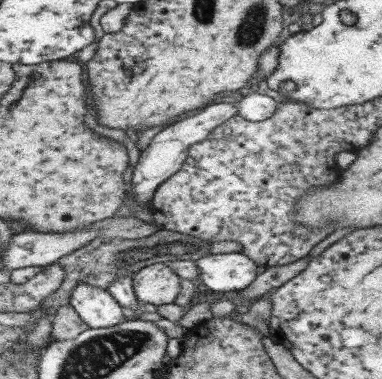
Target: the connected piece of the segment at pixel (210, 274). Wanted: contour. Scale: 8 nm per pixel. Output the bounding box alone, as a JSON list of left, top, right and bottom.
[194,252,261,295]

